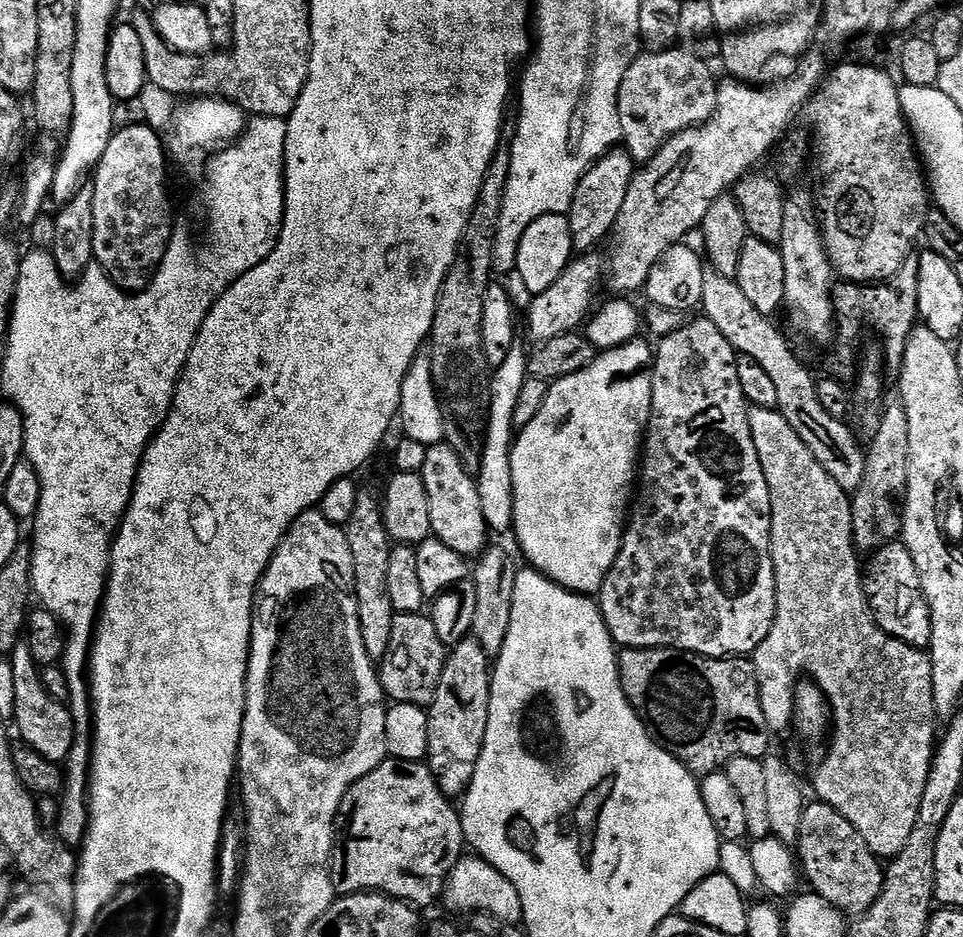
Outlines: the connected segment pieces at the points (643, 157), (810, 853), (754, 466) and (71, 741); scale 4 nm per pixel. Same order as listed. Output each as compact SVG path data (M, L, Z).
M687 46L665 48L663 52L648 50L636 57L622 82L618 108L622 122L622 144L637 165L644 166L656 157L672 136L711 121L720 105L720 84L708 64L711 63L705 57L696 55Z
M815 803L805 807L800 827L798 854L803 871L808 871L808 880L816 895L826 898L845 914L863 914L874 906L884 890L885 865L841 812L829 804Z
M699 318L692 324L683 325L672 336L659 341L654 356L654 383L652 385L652 411L654 423L650 428L650 439L646 444L646 459L642 464L642 487L638 492L638 503L630 516L624 534L624 544L616 565L608 571L604 586L598 593L600 613L608 626L608 633L621 649L626 648L677 648L680 652L693 652L699 656L713 658L744 658L755 653L758 646L768 640L772 627L776 625L776 566L772 557L772 517L774 497L764 473L764 467L754 446L754 434L750 428L750 407L744 396L738 374L738 354L730 342L712 322Z
M17 650L11 653L10 661L14 668L14 680L17 682L14 707L18 710L16 718L20 722L20 732L24 735L23 743L38 754L42 754L47 760L64 762L75 744L78 733L71 707L49 694L38 661L31 651Z

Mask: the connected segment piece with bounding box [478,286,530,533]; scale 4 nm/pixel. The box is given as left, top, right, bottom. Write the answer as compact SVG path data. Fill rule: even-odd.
M493 286L488 292L486 310L484 311L484 349L489 364L495 369L492 382L492 414L488 422L484 455L480 458L478 469L483 513L486 514L488 527L493 533L511 533L516 515L514 478L512 477L512 450L514 447L512 419L517 419L518 409L516 410L516 407L519 406L520 395L524 392L524 375L526 377L529 375L530 368L527 363L504 364L511 358L515 348L516 312L512 309L512 300L500 289L500 286Z

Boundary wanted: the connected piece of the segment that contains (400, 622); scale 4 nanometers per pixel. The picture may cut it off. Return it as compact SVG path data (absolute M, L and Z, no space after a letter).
M401 615L396 622L394 647L378 668L380 685L384 687L385 697L398 704L431 705L448 665L449 653L449 645L440 637L431 615Z

